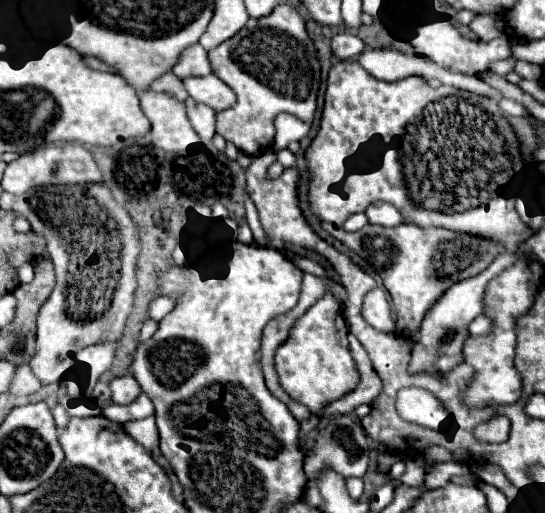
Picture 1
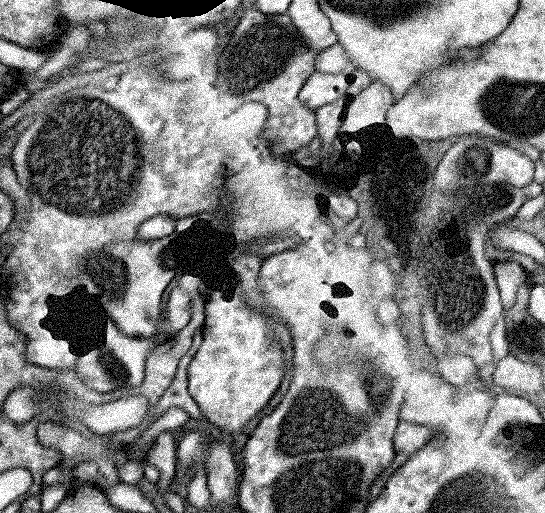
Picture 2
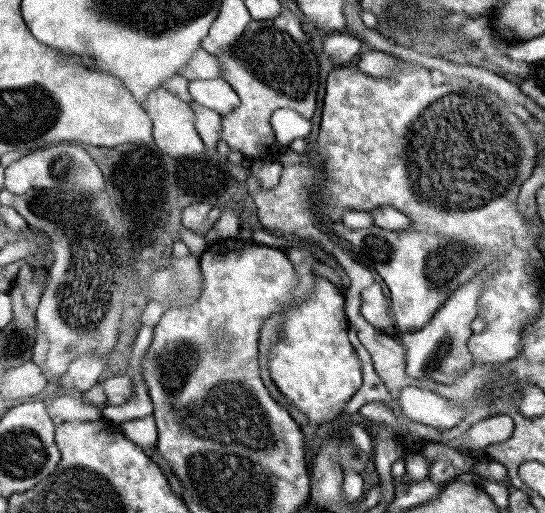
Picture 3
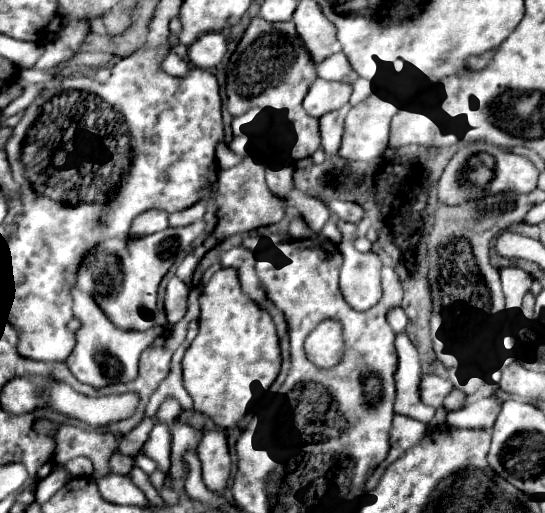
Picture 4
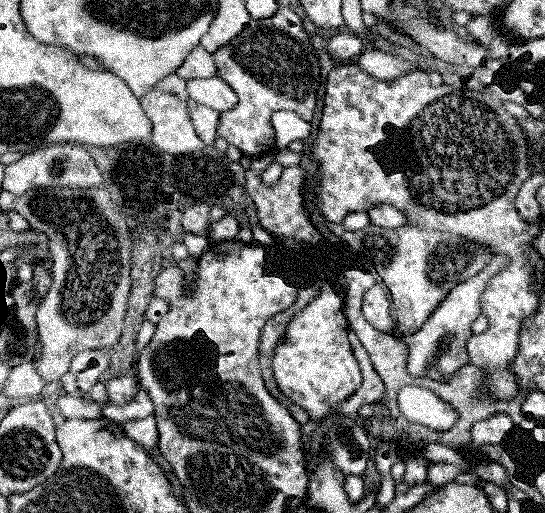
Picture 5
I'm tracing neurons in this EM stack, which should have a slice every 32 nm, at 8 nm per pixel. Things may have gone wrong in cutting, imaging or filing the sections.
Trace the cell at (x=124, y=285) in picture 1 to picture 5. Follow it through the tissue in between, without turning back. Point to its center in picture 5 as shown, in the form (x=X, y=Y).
(x=85, y=308)

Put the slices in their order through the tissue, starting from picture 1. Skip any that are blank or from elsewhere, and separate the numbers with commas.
1, 5, 3, 2, 4

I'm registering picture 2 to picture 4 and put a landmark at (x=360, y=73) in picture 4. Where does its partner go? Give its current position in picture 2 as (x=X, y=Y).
(x=355, y=66)

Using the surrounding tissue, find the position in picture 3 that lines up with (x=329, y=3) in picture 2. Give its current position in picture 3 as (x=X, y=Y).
(x=210, y=10)

